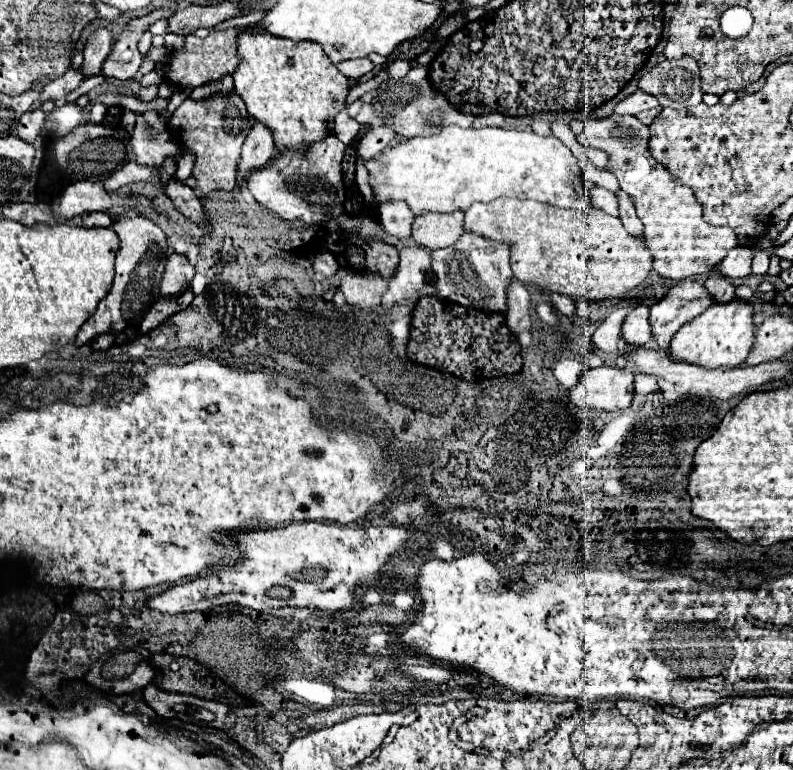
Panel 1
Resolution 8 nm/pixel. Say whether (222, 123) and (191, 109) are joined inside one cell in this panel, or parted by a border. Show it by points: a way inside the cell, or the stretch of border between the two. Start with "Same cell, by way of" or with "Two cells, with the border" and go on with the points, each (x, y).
Same cell, by way of (205, 122)

